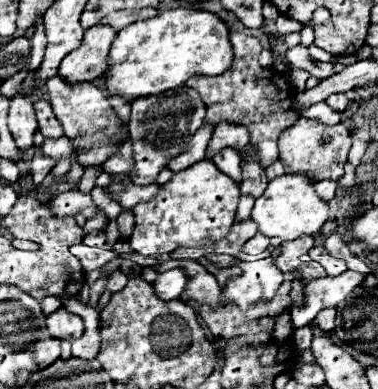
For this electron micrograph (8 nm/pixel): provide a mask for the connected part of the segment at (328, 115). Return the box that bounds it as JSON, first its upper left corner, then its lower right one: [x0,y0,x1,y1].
[306,101,340,125]

